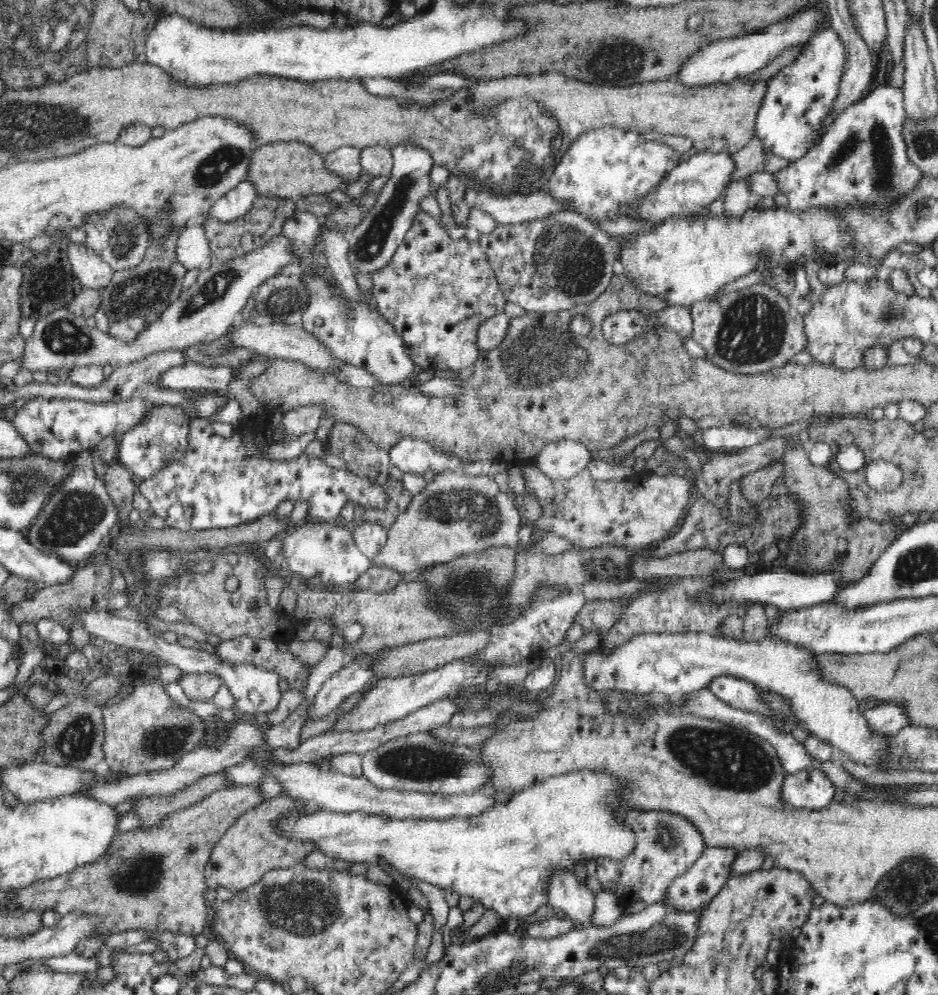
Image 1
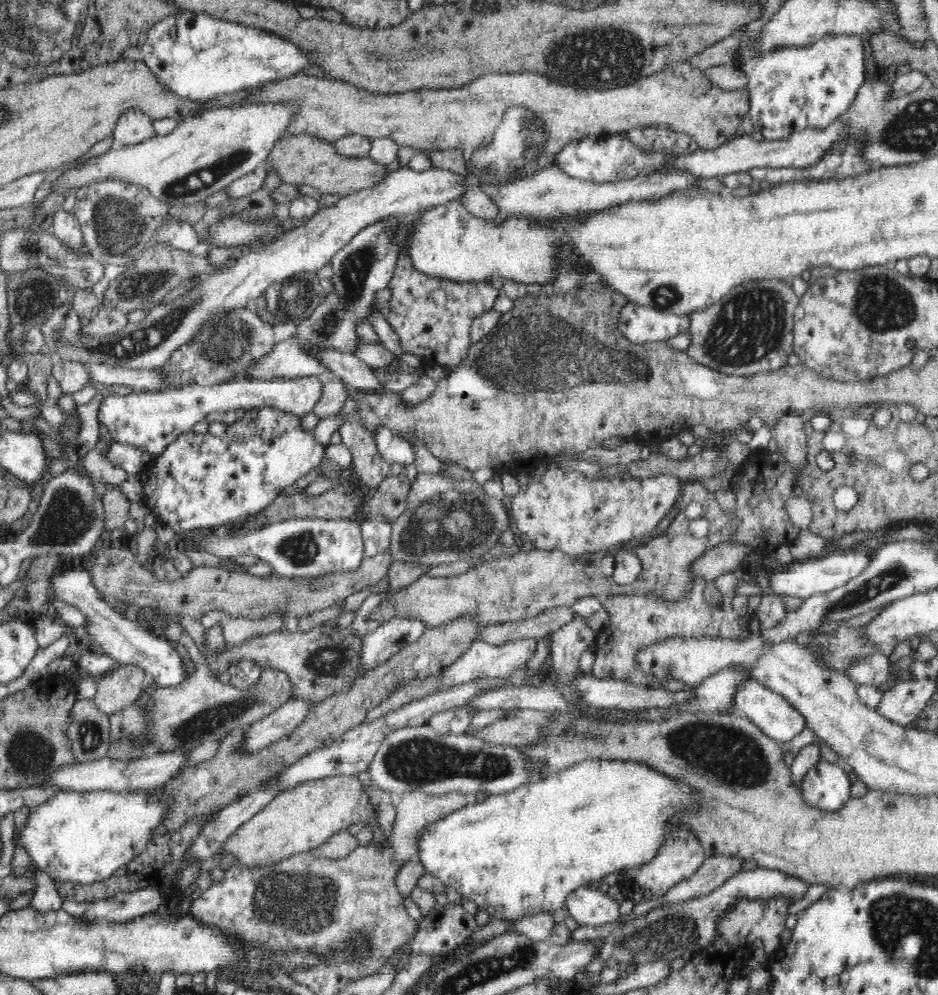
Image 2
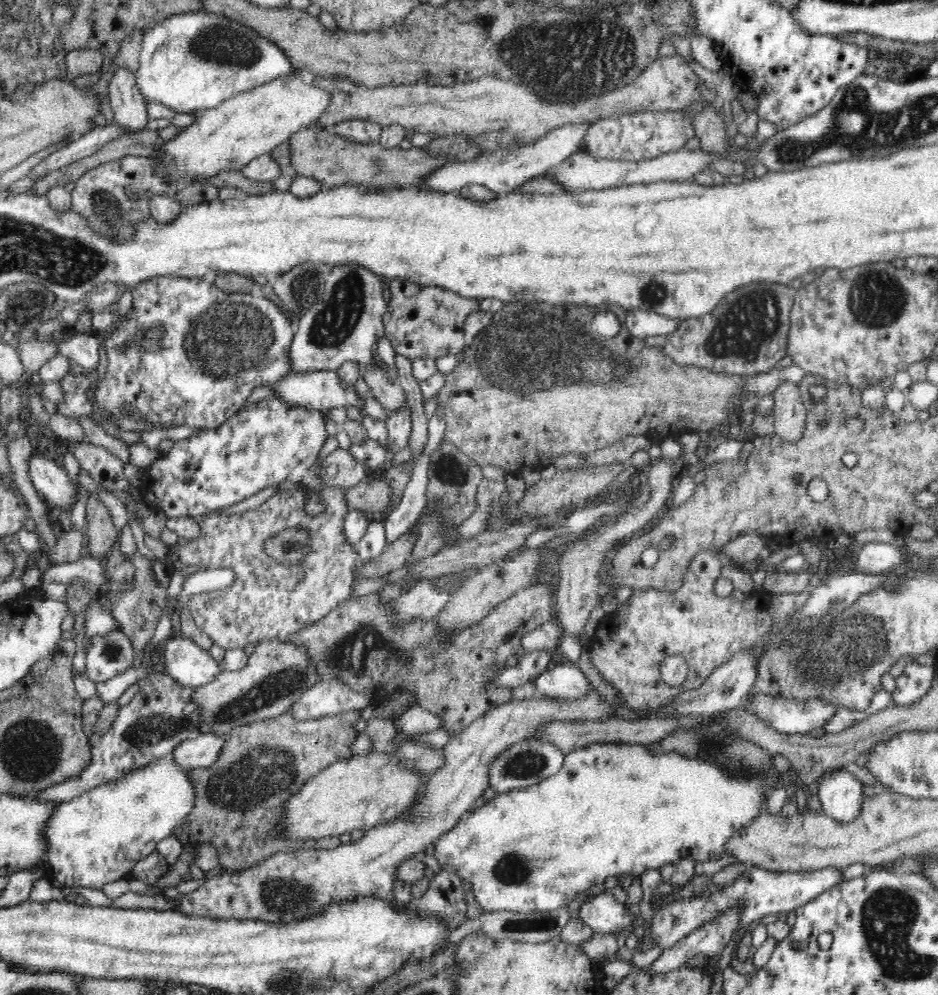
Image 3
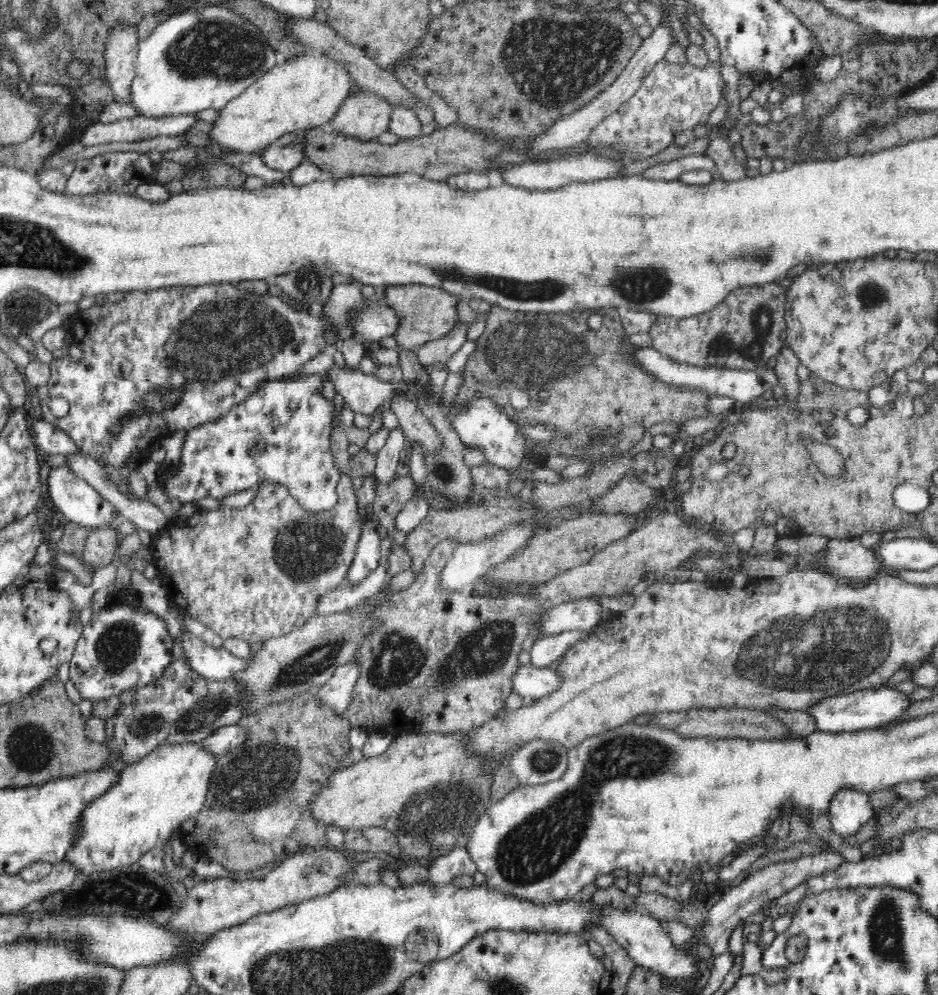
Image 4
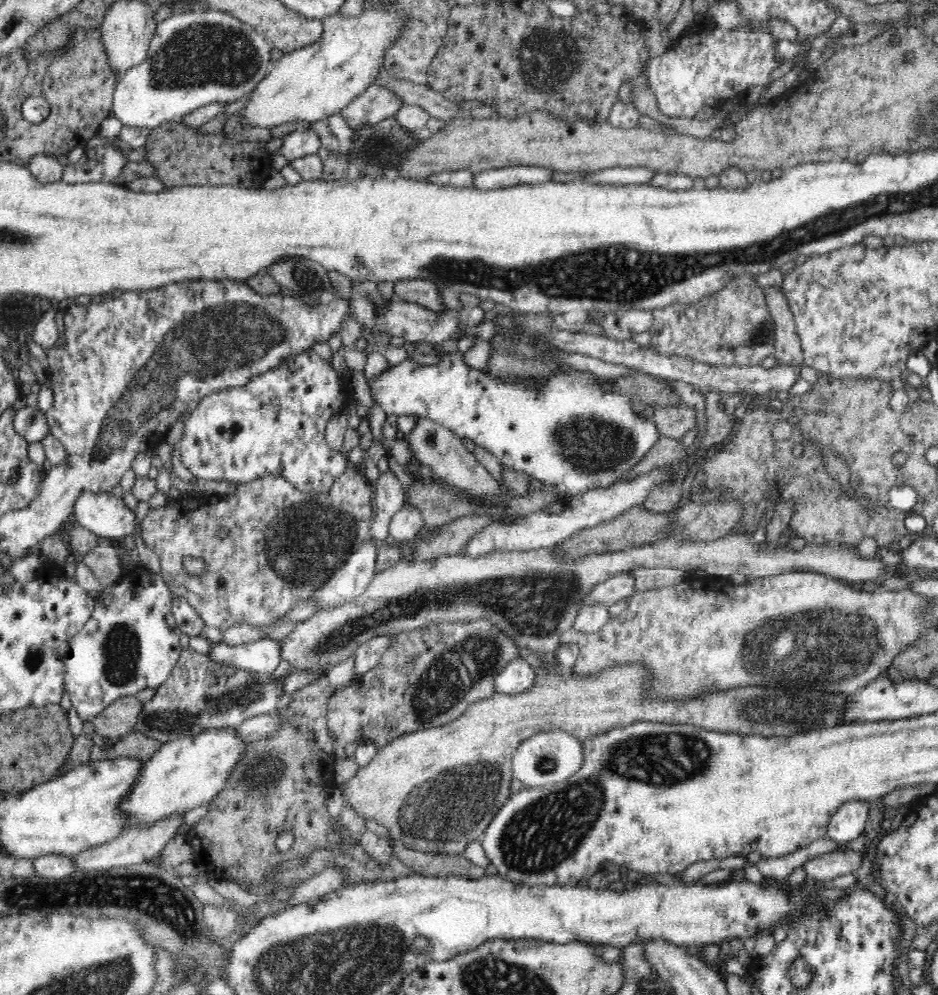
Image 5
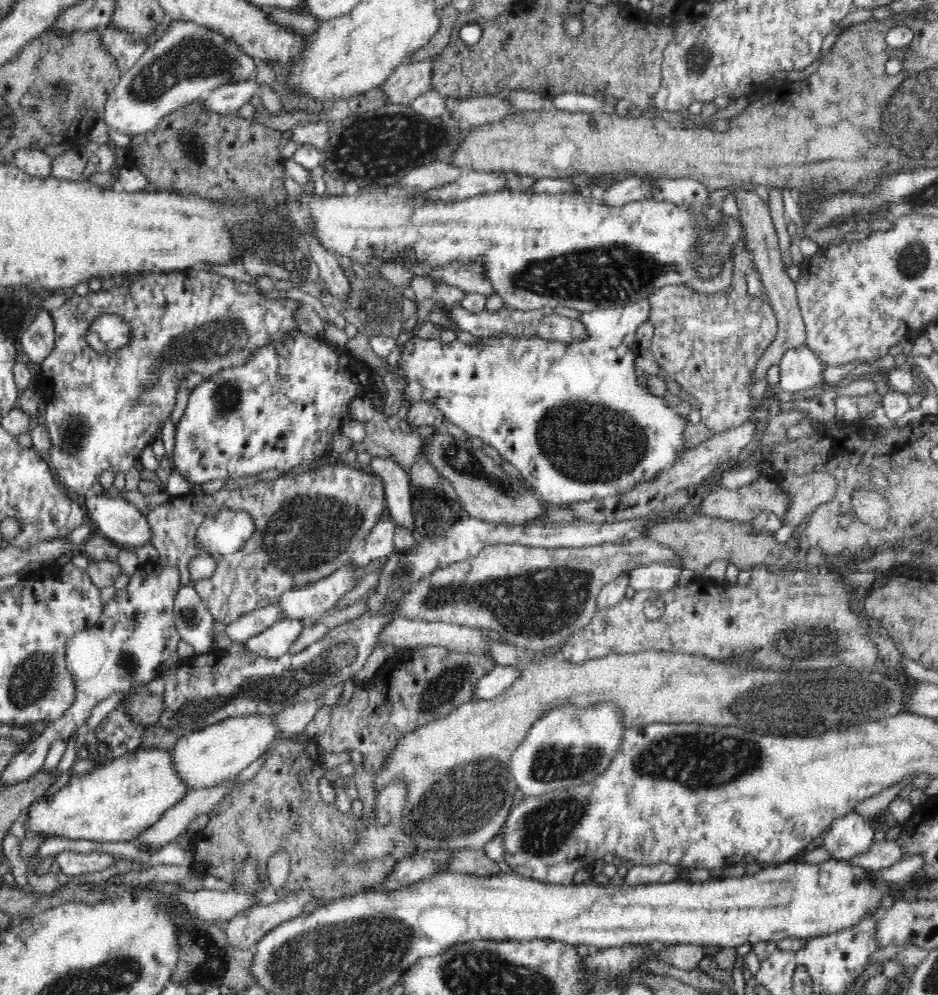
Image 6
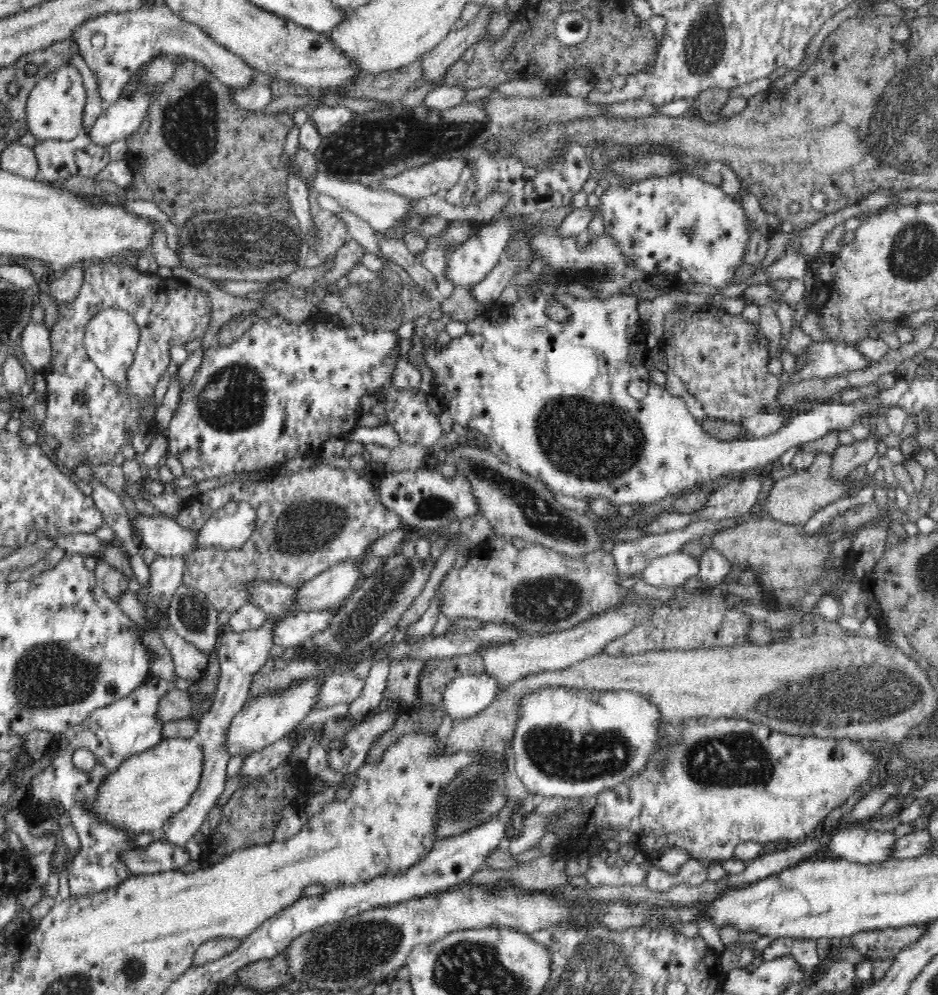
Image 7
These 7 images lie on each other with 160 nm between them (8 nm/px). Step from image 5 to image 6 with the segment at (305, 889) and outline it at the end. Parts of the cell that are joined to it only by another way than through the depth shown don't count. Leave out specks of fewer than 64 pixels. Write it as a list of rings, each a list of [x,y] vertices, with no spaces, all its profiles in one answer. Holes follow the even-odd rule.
[[[300,889],[277,902],[249,908],[244,915],[236,915],[225,926],[226,944],[239,949],[253,949],[269,930],[302,914],[304,906],[315,897],[310,891]]]

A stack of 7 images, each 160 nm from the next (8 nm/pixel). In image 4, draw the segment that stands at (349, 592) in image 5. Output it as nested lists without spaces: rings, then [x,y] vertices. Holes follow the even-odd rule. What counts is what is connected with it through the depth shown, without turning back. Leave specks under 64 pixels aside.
[[[361,530],[355,558],[347,573],[346,585],[360,584],[368,574],[372,574],[378,568],[382,556],[381,537],[382,532]]]

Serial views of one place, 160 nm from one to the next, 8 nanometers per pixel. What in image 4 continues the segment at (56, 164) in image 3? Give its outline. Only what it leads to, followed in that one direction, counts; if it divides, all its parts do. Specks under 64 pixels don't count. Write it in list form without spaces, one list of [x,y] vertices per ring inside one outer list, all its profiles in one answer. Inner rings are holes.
[[[197,115],[122,118],[111,124],[94,124],[92,128],[86,128],[79,142],[84,147],[90,147],[112,142],[141,142],[159,136],[172,137],[186,133],[198,121]]]

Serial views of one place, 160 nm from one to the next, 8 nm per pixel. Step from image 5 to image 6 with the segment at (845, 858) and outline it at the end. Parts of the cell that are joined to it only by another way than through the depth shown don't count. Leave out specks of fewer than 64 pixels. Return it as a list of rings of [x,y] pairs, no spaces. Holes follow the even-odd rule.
[[[898,840],[878,842],[872,844],[866,852],[861,855],[853,856],[848,860],[850,864],[856,864],[860,868],[870,870],[882,870],[892,864],[896,864],[903,854],[903,848],[898,844]]]

